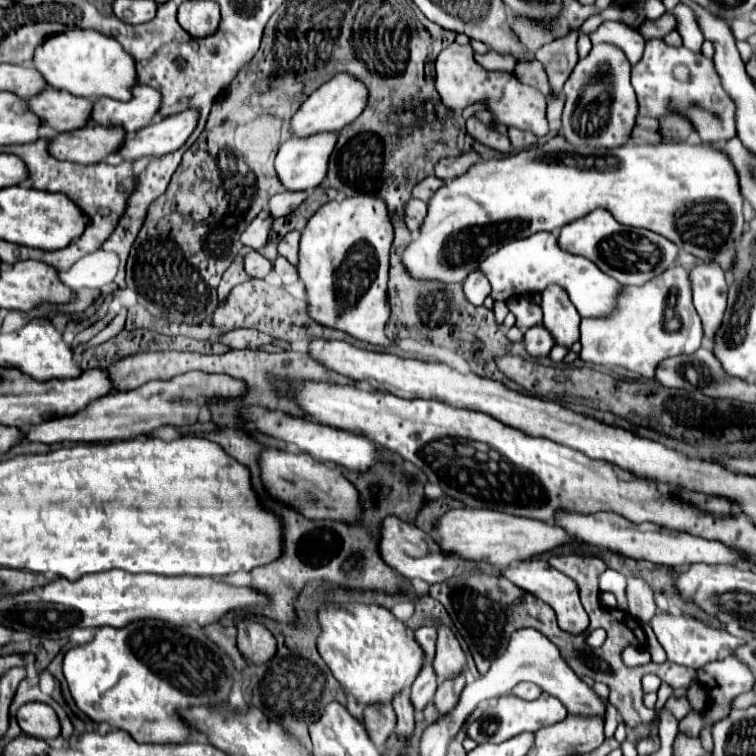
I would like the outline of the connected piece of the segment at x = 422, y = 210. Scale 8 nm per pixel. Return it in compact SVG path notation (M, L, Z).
M410 200L406 204L406 226L410 228L412 234L418 234L420 230L420 224L424 222L424 216L428 212L428 204L422 202L422 200Z

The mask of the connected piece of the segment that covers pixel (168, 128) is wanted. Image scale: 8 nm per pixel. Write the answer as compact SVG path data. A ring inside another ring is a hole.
M188 108L188 112L178 112L176 116L162 118L160 122L142 128L136 134L128 134L126 144L120 148L120 154L130 162L146 156L160 158L184 146L196 124L196 108Z

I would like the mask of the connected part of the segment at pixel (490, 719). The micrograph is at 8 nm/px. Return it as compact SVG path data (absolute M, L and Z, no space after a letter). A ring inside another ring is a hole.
M546 692L540 694L540 698L536 700L522 700L514 694L508 694L508 696L500 696L498 702L490 708L484 710L484 714L474 720L470 726L468 726L468 736L472 740L476 740L478 744L484 744L484 742L506 742L510 738L514 738L516 734L520 732L536 732L544 726L550 726L550 724L556 724L560 720L564 720L568 716L564 704L560 700L556 700L554 696L548 696Z

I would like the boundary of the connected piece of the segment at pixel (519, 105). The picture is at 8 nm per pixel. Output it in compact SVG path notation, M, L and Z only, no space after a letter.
M452 42L444 48L436 58L436 90L442 98L442 104L448 110L464 110L472 104L484 104L488 112L496 118L498 124L514 126L518 130L526 130L536 134L538 138L548 134L548 120L546 120L546 96L532 86L522 84L514 72L490 72L484 70L474 60L472 46L460 46Z

